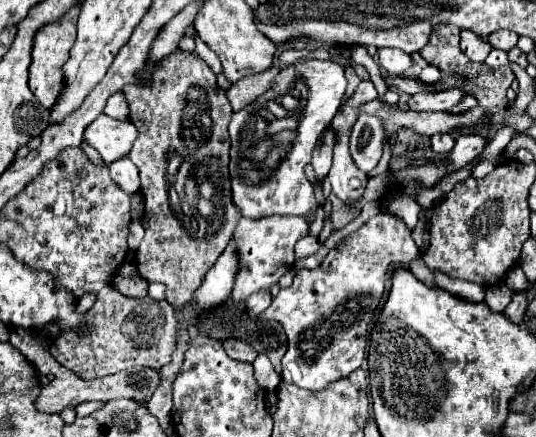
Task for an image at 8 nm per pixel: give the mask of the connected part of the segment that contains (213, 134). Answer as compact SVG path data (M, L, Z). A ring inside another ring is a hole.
M179 48L171 56L163 58L161 62L157 62L151 68L151 80L149 82L129 84L129 86L125 86L123 94L125 94L125 98L129 102L129 108L131 108L131 122L137 126L137 132L139 132L139 136L137 136L137 140L135 140L131 152L129 152L129 158L139 168L141 194L145 198L145 212L143 212L143 218L141 218L141 224L145 226L145 238L143 238L141 246L137 248L137 270L147 282L165 284L167 286L165 300L173 308L181 308L191 300L191 284L201 284L203 282L205 272L209 270L209 266L215 264L215 260L221 256L221 252L229 244L229 240L233 236L233 226L237 226L237 222L241 220L241 212L237 212L237 206L233 206L233 196L231 196L231 190L229 190L229 132L227 132L227 126L231 122L233 110L229 106L229 98L227 98L225 90L221 90L217 86L217 78L213 74L213 70L209 68L209 64L197 52L187 52L187 50L179 50ZM207 206L209 206L209 216L203 212Z

